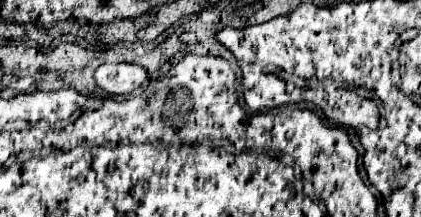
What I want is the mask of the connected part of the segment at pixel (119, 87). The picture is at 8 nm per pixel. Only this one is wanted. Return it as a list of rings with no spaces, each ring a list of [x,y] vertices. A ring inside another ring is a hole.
[[[104,63],[96,69],[94,77],[98,87],[112,95],[132,95],[148,79],[148,73],[140,65]]]

